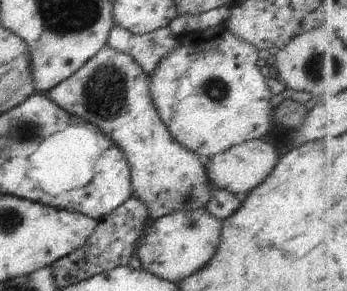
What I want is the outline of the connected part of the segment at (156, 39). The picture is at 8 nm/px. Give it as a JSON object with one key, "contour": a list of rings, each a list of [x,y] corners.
{"contour":[[[114,25],[109,32],[107,45],[130,55],[144,72],[150,74],[156,69],[157,63],[175,47],[178,36],[169,27],[148,34],[134,34]]]}

